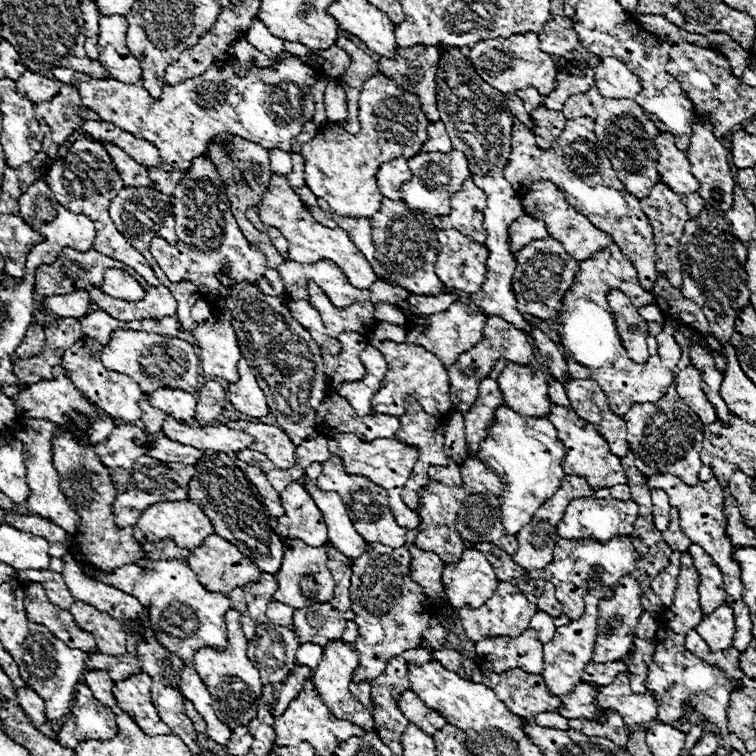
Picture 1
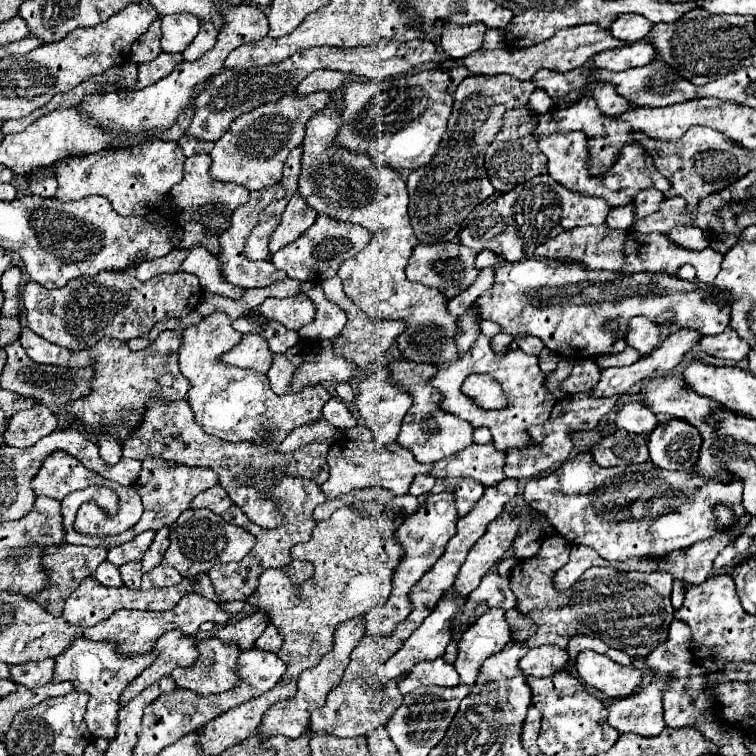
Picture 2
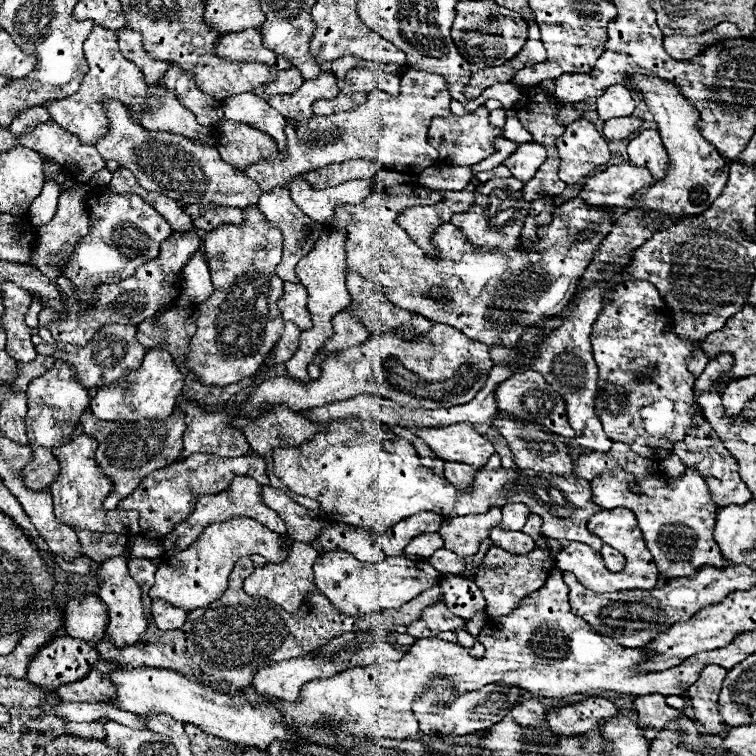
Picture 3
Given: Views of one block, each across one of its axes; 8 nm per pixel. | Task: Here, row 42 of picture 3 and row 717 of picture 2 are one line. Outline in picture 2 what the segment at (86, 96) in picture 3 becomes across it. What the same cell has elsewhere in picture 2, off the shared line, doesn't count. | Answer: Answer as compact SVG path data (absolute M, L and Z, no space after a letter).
M72 640L72 644L54 658L54 676L52 682L72 682L78 692L88 692L88 710L84 722L92 736L112 740L118 730L118 710L120 710L120 694L124 688L142 674L156 660L156 652L148 652L146 656L122 656L112 642L92 642L92 640Z

